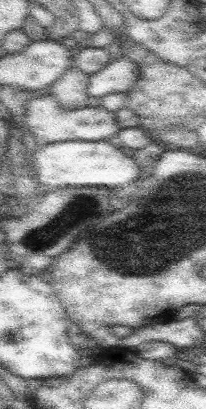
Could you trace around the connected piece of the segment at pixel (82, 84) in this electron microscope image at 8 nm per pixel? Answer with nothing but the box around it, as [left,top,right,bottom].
[49,66,90,109]

